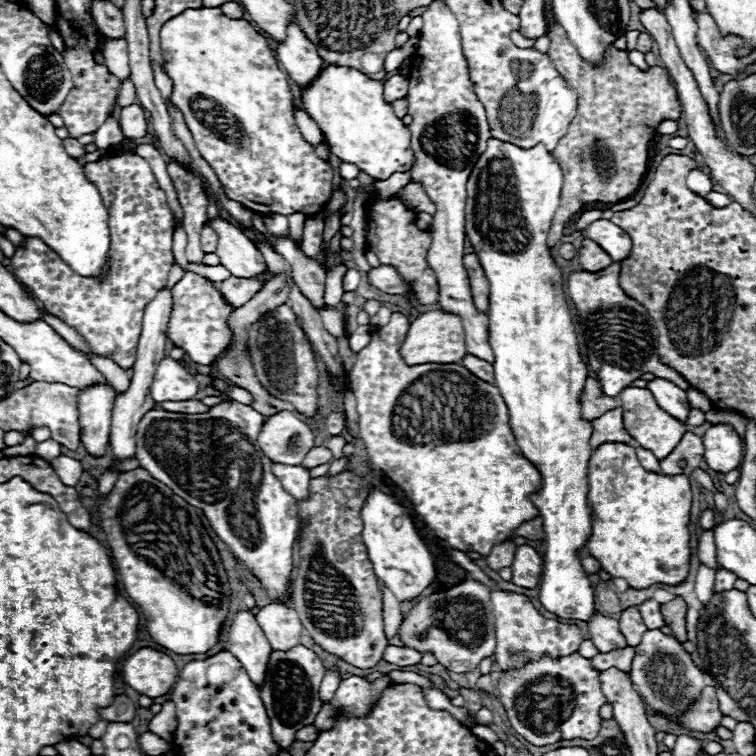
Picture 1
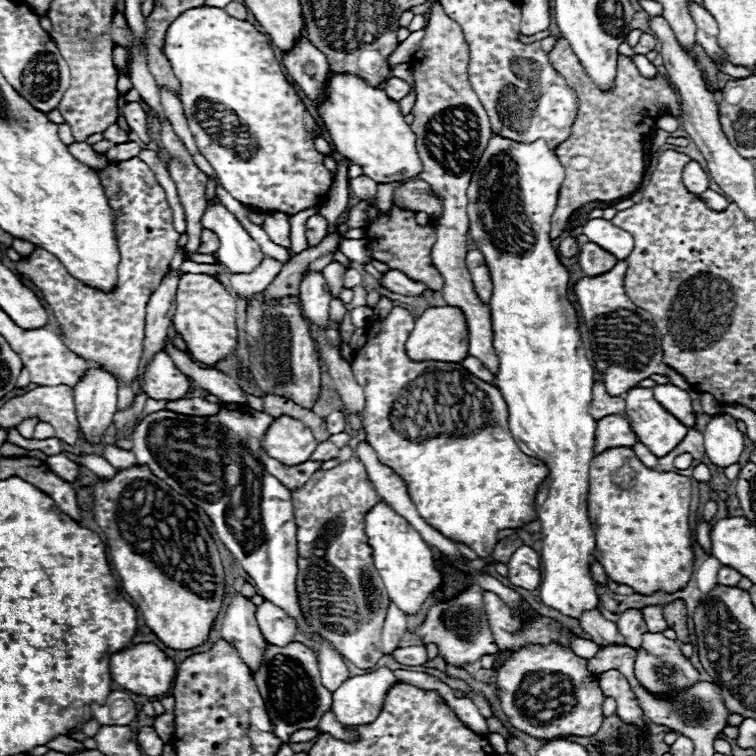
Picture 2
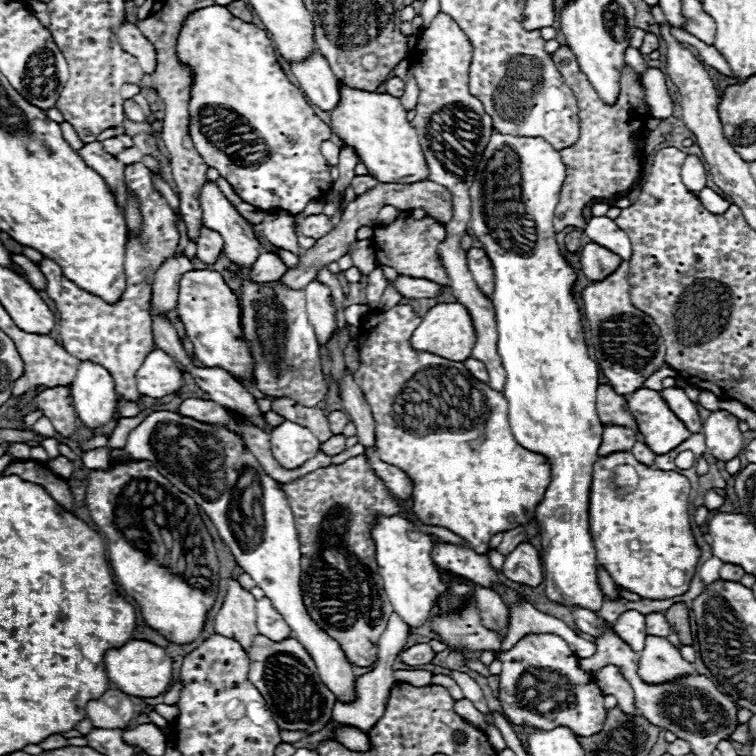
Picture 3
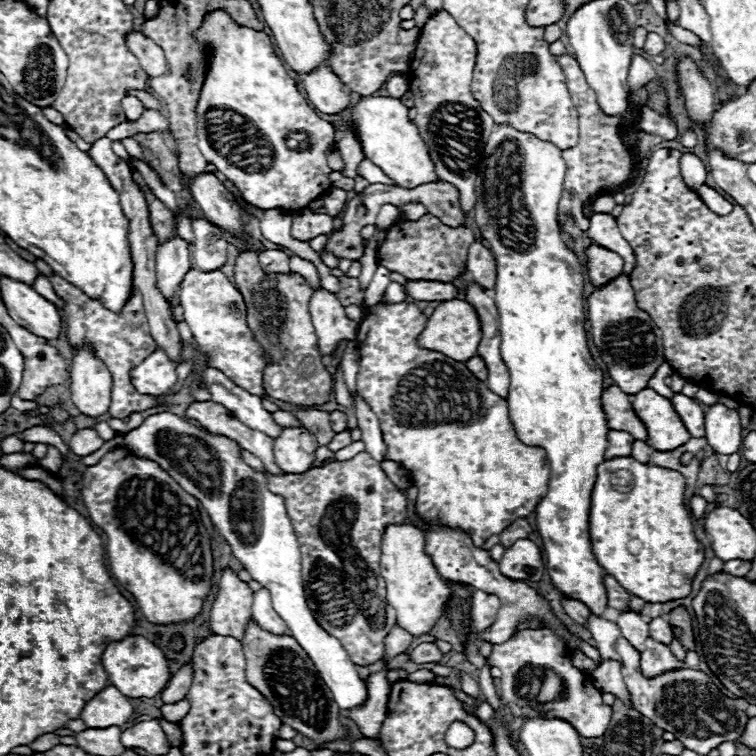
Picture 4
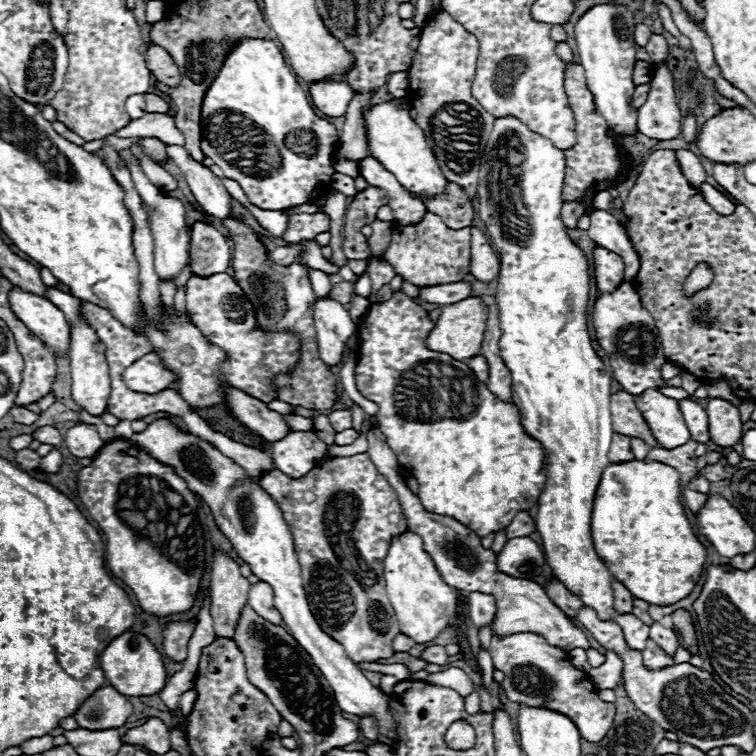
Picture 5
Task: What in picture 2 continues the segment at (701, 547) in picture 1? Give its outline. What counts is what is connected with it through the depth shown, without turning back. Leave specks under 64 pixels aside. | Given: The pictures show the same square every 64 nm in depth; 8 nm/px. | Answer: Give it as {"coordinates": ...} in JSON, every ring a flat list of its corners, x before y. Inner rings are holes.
{"coordinates":[[700,522,700,526,698,526,698,532,696,532,696,540,698,540,698,544,702,546,702,550,704,550,706,554,710,554,710,552,712,552,710,524,706,524,706,522]]}

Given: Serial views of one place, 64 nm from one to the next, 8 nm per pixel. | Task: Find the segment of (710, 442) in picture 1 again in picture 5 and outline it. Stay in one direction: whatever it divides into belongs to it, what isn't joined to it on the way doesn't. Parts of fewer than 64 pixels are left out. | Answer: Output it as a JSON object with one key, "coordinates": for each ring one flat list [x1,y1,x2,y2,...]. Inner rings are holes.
{"coordinates":[[710,398,706,404,706,412,710,442,720,446,722,450,734,448,742,438,742,420,738,408,726,400]]}

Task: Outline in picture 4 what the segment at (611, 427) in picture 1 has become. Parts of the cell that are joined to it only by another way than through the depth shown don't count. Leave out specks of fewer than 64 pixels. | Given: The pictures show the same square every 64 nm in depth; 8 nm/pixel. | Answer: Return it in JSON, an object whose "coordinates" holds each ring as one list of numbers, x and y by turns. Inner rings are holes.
{"coordinates":[[608,430,606,438,608,438,608,446,606,446,606,450,604,450,604,456,606,456,606,458,630,456,630,452,632,452,632,444,634,444,634,438,632,438,628,432]]}

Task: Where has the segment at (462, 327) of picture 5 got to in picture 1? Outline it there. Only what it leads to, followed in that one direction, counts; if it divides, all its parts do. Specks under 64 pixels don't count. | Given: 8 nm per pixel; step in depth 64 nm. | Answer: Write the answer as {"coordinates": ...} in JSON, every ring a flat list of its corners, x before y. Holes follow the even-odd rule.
{"coordinates":[[432,310,422,316,418,316,400,346,400,356,408,366,418,364,456,364,466,356,466,344,464,344,464,328,462,320,456,314,446,314,442,310]]}

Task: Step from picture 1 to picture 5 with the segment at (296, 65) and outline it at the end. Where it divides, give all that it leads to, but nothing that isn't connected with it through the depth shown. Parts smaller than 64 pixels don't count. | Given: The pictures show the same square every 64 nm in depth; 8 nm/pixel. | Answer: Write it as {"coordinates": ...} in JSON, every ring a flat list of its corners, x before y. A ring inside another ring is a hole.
{"coordinates":[[318,80,308,86,308,94,312,104,324,112,326,116,344,116,350,100,352,100,352,90,346,82,340,80]]}

